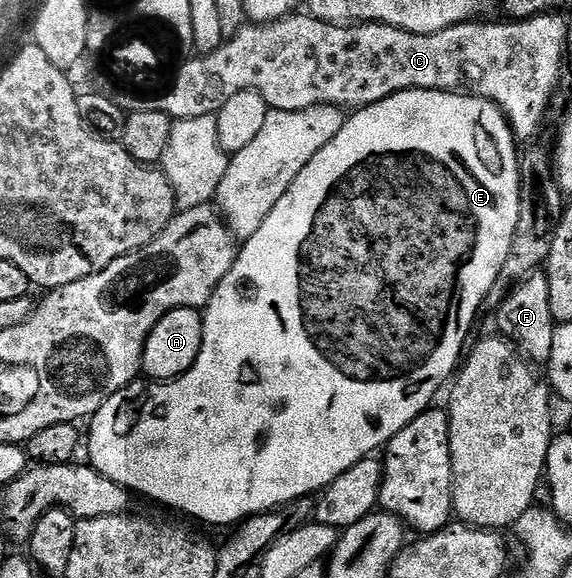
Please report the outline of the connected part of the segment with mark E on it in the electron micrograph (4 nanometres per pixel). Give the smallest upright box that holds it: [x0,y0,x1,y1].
[89,87,522,527]

